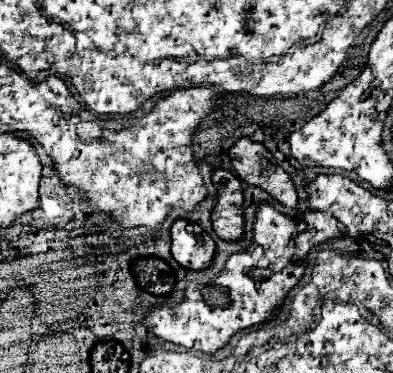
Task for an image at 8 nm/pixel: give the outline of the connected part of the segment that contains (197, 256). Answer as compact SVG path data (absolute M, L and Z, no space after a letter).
M178 219L172 225L172 255L182 267L204 271L210 267L214 253L216 243L200 225L184 219Z

